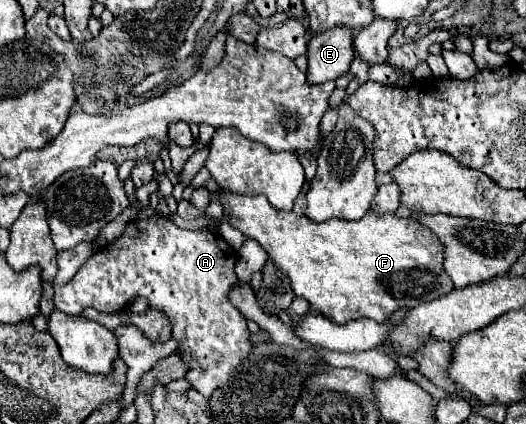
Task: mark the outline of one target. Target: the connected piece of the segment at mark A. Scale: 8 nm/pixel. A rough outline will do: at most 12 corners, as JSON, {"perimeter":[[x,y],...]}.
{"perimeter":[[170,218],[128,224],[54,286],[56,310],[170,316],[208,398],[248,358],[236,252]]}

